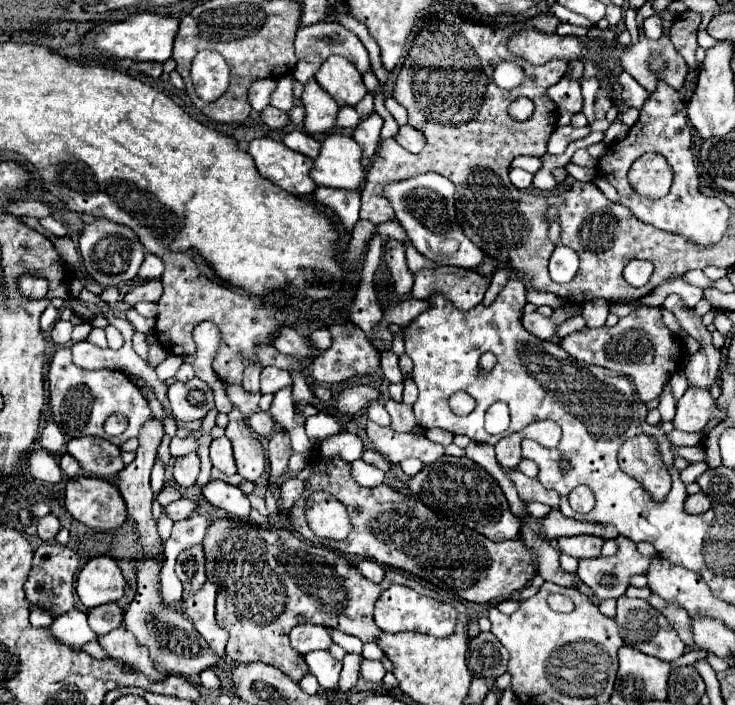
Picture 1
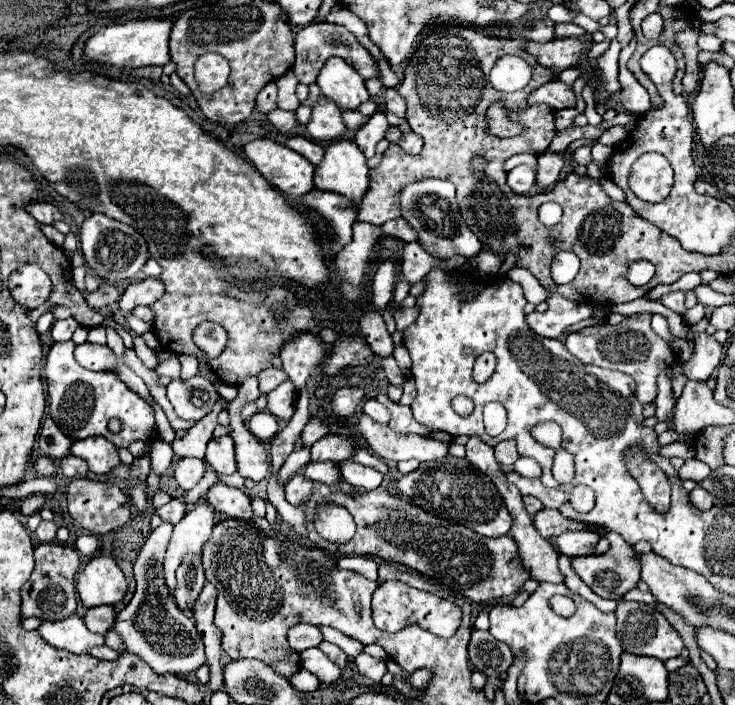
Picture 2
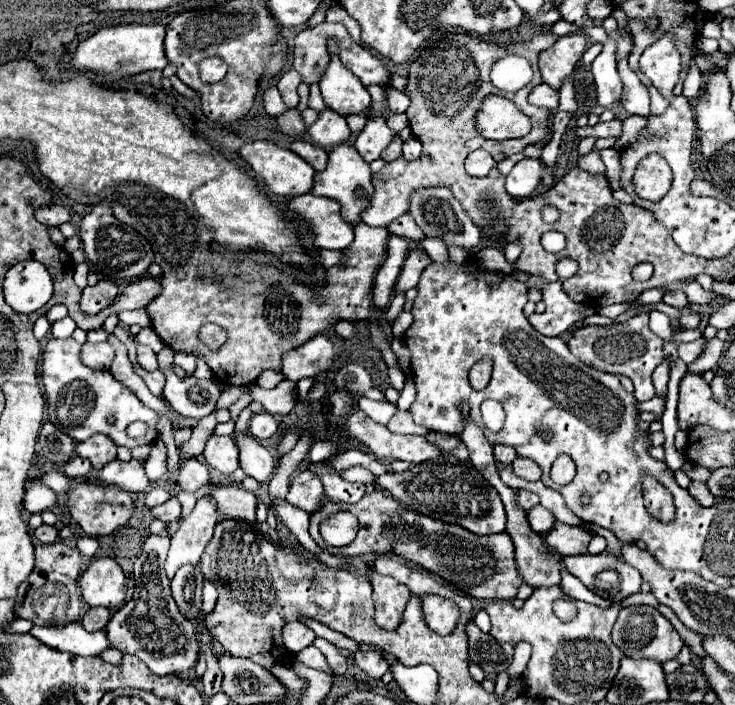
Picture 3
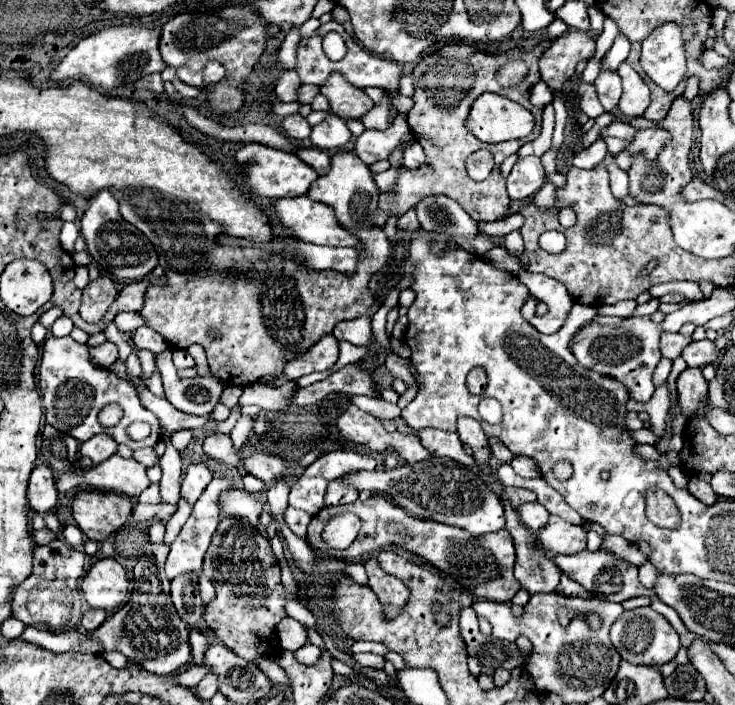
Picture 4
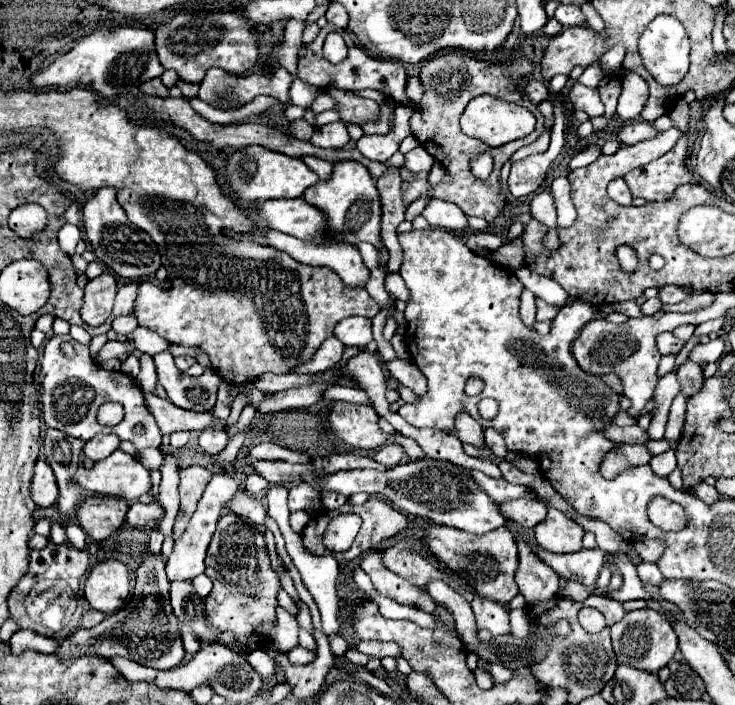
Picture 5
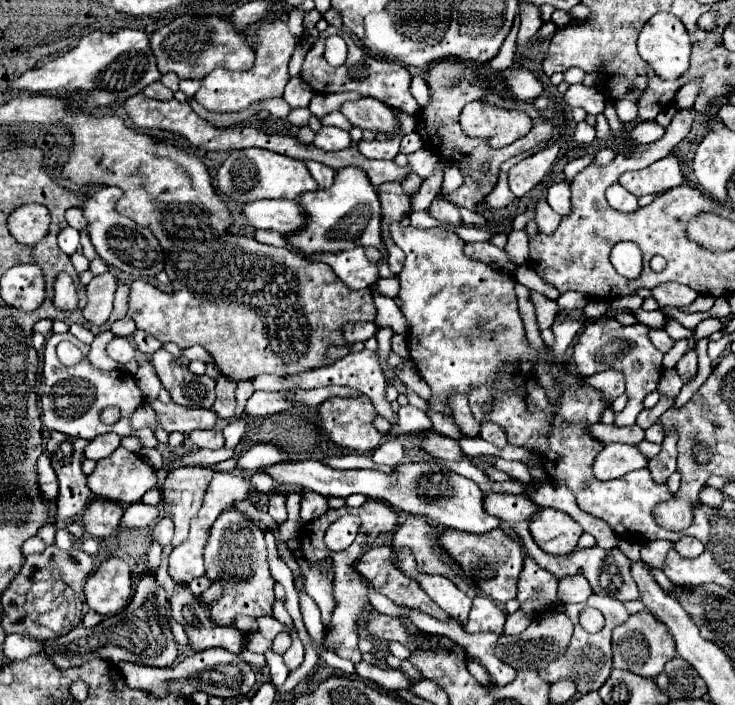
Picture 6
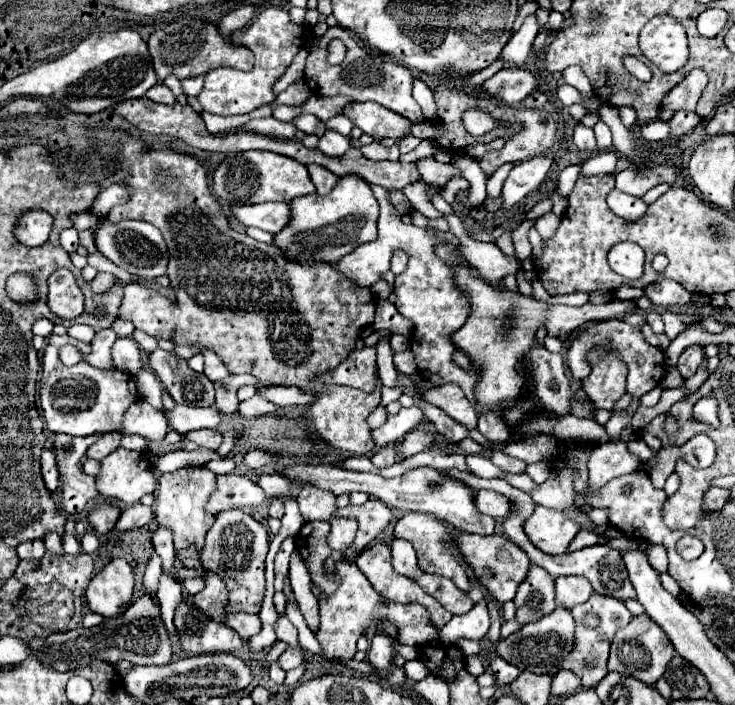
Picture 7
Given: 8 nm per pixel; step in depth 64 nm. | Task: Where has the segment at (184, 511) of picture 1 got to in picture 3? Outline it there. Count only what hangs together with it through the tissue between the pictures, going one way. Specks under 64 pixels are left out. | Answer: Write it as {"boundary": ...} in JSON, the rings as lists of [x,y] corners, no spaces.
{"boundary":[[[170,498],[166,504],[150,508],[150,514],[168,524],[168,522],[172,522],[172,520],[176,520],[180,516],[180,502],[176,498]]]}

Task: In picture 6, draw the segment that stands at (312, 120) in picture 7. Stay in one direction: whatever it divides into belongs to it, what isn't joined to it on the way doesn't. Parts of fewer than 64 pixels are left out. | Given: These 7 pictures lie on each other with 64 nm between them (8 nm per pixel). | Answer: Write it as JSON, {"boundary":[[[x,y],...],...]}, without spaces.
{"boundary":[[[296,108],[296,110],[292,110],[290,112],[290,116],[288,116],[288,122],[292,124],[292,126],[308,126],[308,120],[310,120],[310,112],[308,112],[308,108]]]}

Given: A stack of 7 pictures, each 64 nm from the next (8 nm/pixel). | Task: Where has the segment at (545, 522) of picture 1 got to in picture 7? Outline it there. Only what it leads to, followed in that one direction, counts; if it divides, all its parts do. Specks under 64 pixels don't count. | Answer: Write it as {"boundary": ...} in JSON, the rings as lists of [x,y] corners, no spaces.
{"boundary":[[[476,490],[474,492],[474,506],[478,508],[478,512],[488,514],[496,520],[504,520],[504,516],[508,516],[508,512],[510,512],[508,498],[504,498],[498,492],[492,492],[492,490]]]}

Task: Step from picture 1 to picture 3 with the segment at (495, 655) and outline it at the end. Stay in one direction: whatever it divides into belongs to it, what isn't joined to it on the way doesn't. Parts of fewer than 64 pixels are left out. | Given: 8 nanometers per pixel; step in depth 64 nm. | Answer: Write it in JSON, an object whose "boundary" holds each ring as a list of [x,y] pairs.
{"boundary":[[[474,620],[466,622],[466,634],[470,642],[470,660],[476,660],[488,678],[494,678],[498,672],[506,670],[512,664],[512,644],[498,642],[490,634],[484,634],[474,624]]]}

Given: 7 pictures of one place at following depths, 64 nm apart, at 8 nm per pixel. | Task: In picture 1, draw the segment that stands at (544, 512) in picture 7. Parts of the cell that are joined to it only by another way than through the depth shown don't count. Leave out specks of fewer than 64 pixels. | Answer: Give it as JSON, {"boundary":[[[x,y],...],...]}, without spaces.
{"boundary":[[[582,534],[582,536],[564,536],[564,538],[558,538],[558,546],[560,546],[560,552],[568,554],[568,556],[574,556],[574,558],[596,558],[600,556],[600,548],[602,548],[604,540],[598,538],[598,536],[588,536],[588,534]]]}

